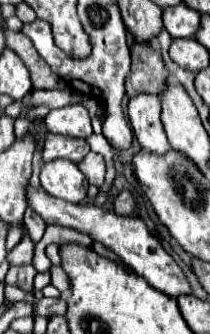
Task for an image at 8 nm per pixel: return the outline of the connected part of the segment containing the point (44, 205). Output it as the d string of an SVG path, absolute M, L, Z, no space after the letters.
M26 186L26 200L44 218L46 224L60 224L60 226L74 228L82 234L88 234L92 238L92 242L104 244L128 268L132 268L138 276L142 276L156 290L160 290L172 298L176 298L180 294L190 294L190 286L188 286L184 272L172 260L172 256L162 248L162 244L148 232L146 222L140 216L120 216L114 210L104 210L94 204L70 204L70 202L64 202L60 198L46 194L42 188L34 190L30 186Z

